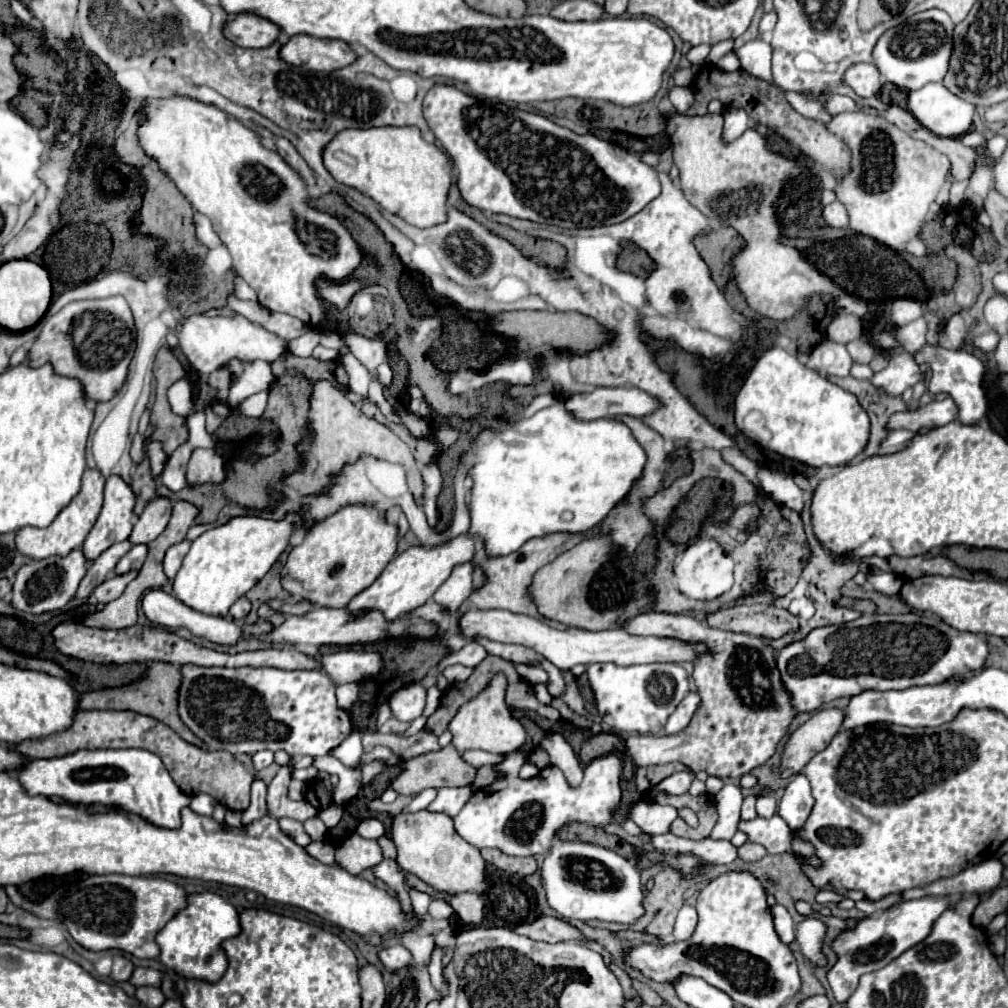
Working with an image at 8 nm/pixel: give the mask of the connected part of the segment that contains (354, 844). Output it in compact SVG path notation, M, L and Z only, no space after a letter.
M354 833L350 839L342 843L342 847L336 849L336 863L340 863L344 869L348 869L352 875L362 873L364 869L370 869L382 861L382 851L376 839L364 839L358 833Z

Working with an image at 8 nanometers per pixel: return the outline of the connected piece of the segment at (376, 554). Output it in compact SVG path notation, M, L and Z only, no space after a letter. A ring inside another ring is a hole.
M348 505L340 509L338 513L334 513L332 517L316 523L306 533L304 541L290 551L288 561L282 567L282 587L290 595L298 595L310 601L312 605L328 607L328 609L342 609L352 601L352 597L356 597L360 591L370 587L380 577L384 567L394 557L396 545L398 545L398 529L390 525L378 509L368 507L368 505Z

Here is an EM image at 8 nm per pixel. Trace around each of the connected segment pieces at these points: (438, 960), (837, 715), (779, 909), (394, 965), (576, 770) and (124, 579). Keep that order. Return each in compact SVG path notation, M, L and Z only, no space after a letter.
M436 947L436 951L432 953L432 963L430 963L428 971L430 971L430 981L432 981L434 989L440 993L442 983L444 983L444 977L442 977L442 949L440 947Z
M822 709L812 715L802 727L798 727L786 743L780 775L790 777L800 773L810 757L814 757L814 753L820 753L826 749L826 745L830 745L834 735L842 729L842 721L844 709Z
M774 905L774 907L772 907L772 915L774 915L776 933L780 935L780 939L782 939L786 945L790 945L790 943L794 941L794 923L792 923L790 913L786 911L786 907Z
M390 945L380 951L380 961L386 965L388 971L396 973L400 969L410 969L412 965L412 955L404 945Z
M548 735L544 737L544 741L540 743L548 753L550 753L550 761L554 767L562 769L562 773L566 775L570 785L578 785L582 781L582 767L572 751L572 747L564 741L562 735Z
M126 573L126 575L120 575L120 577L112 577L112 579L106 579L100 587L94 589L94 597L98 603L106 605L114 599L118 599L122 595L122 591L126 589L126 585L136 577L136 573Z

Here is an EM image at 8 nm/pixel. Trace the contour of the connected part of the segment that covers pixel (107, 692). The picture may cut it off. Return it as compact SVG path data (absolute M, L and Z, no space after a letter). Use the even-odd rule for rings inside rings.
M152 663L146 677L138 683L132 683L130 687L102 689L102 691L92 691L92 693L80 695L80 709L84 709L84 711L88 711L88 709L100 709L100 711L114 709L114 711L142 713L142 715L162 721L164 725L174 729L184 741L196 743L194 733L190 733L190 729L186 729L186 725L182 725L182 719L178 717L178 685L180 685L180 681L182 681L182 677L180 677L180 669L176 665Z

